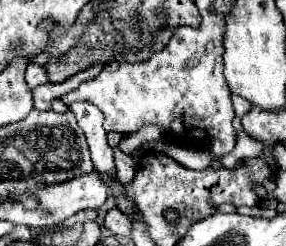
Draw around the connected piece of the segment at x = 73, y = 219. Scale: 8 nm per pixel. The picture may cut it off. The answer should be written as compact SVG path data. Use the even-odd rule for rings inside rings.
M84 210L84 212L78 212L78 214L70 216L68 220L64 220L64 222L60 224L60 228L62 228L62 226L72 226L72 224L76 224L76 222L86 222L86 220L96 220L96 212L94 212L94 210Z

